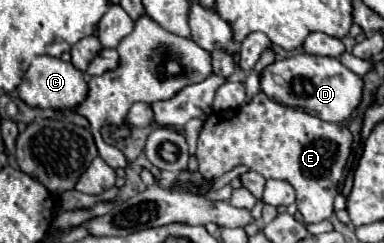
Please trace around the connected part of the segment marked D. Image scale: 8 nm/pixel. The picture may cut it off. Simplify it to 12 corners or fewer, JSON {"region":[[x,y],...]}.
{"region":[[308,53],[268,65],[260,87],[276,103],[346,121],[362,77]]}

